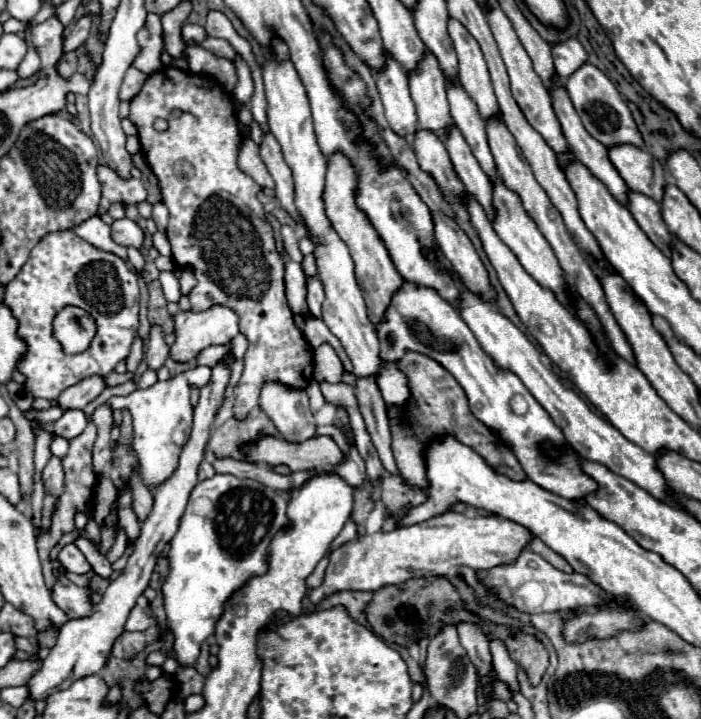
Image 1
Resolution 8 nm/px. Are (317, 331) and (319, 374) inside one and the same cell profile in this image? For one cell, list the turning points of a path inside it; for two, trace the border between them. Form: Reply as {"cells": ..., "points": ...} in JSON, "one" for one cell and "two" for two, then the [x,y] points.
{"cells":"two","points":[[313,349],[316,349],[317,345],[321,343],[330,344],[340,357],[345,369]]}

